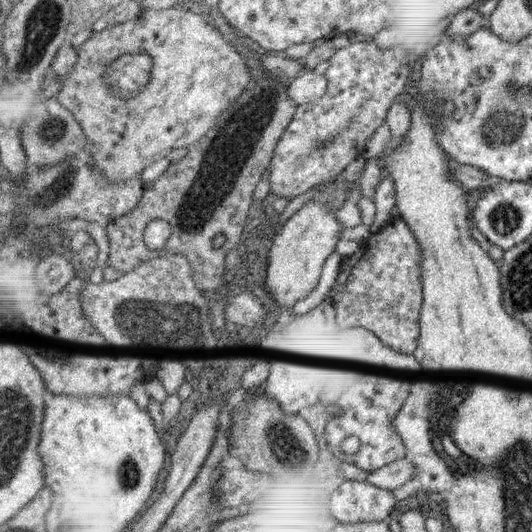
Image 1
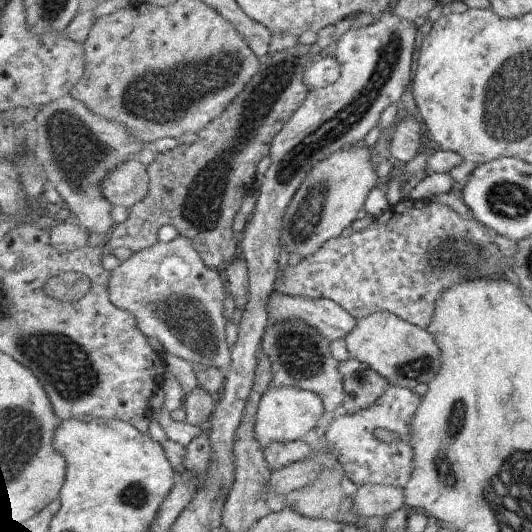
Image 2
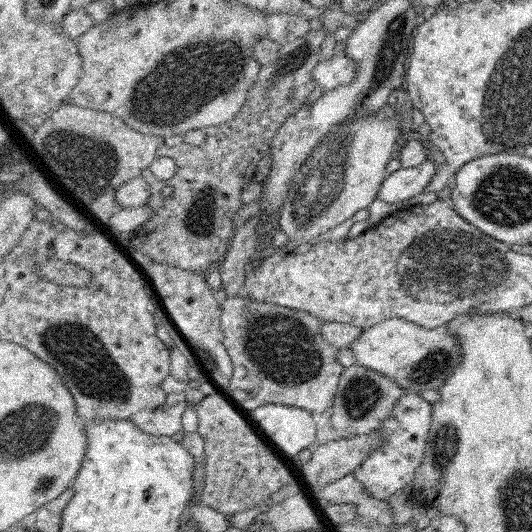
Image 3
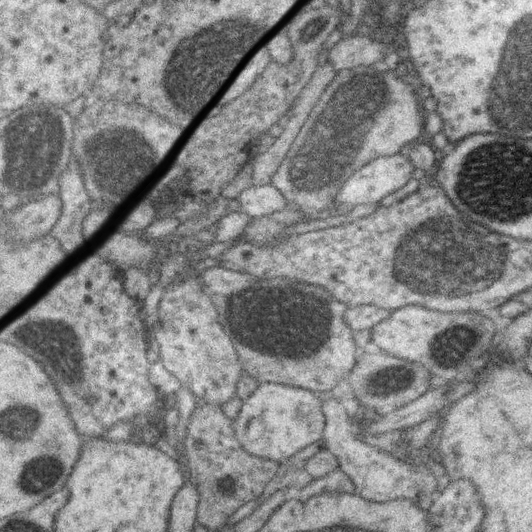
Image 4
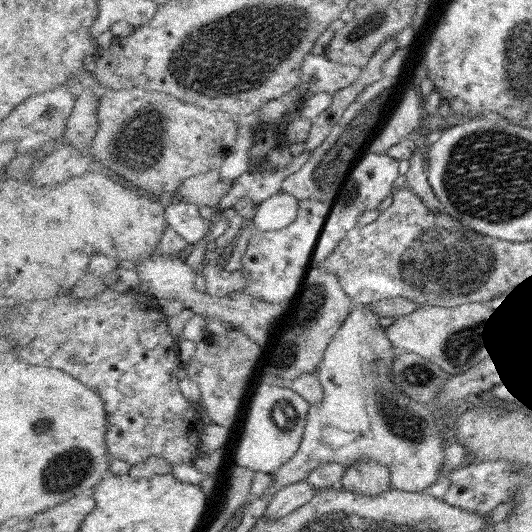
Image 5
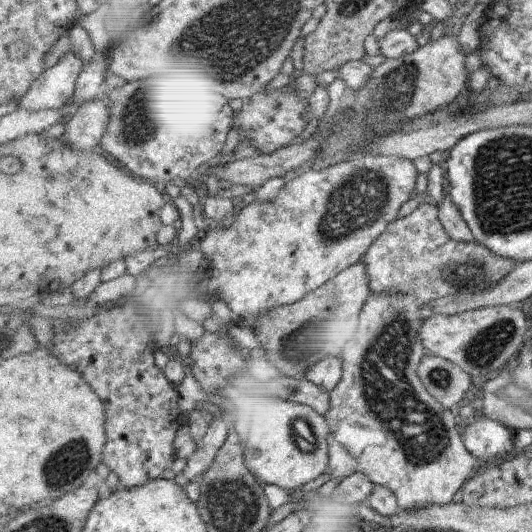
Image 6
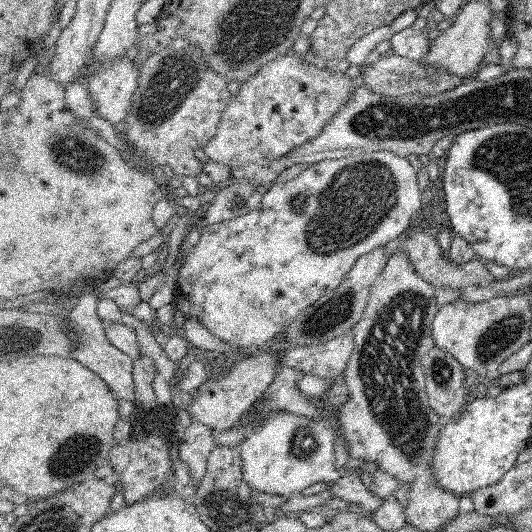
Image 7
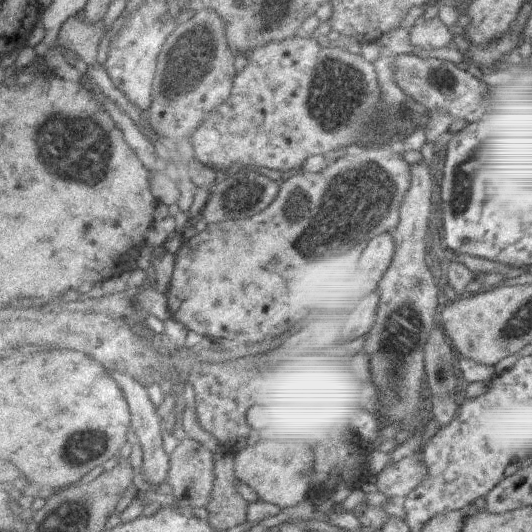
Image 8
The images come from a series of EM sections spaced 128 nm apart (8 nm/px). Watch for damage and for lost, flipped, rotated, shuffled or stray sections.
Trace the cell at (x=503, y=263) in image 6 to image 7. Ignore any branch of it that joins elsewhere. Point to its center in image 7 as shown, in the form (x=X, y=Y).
(x=420, y=241)

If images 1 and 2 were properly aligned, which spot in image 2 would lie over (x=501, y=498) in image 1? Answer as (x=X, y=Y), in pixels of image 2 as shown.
(x=498, y=517)

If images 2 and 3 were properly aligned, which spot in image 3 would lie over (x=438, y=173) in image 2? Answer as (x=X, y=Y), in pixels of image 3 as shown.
(x=434, y=177)

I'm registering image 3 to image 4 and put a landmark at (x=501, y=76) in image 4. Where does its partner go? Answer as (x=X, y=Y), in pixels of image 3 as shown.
(x=503, y=86)

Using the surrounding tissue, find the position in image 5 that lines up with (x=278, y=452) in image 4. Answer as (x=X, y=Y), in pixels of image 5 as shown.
(x=263, y=449)

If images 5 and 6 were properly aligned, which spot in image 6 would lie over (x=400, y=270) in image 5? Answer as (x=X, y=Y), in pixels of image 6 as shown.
(x=413, y=276)

